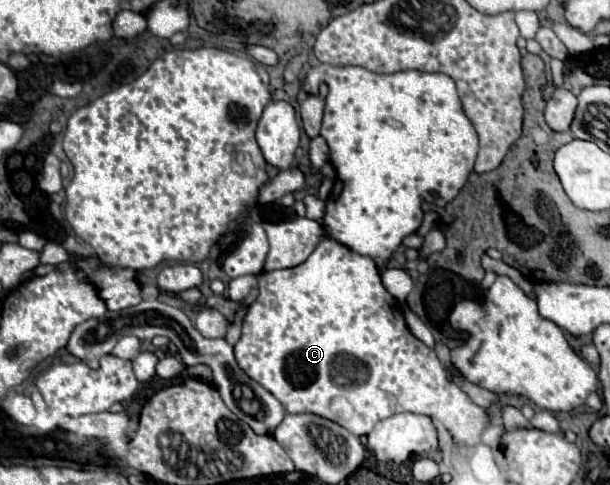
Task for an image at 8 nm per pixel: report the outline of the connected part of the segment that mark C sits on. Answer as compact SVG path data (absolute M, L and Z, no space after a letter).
M323 236L313 254L299 266L263 272L257 282L259 296L243 318L243 334L235 344L239 366L265 390L269 390L287 412L313 412L345 426L355 436L369 434L373 426L397 412L429 414L441 422L455 444L475 446L481 442L491 416L477 406L457 384L449 382L433 348L415 338L399 310L397 300L383 288L377 262L349 250L345 244Z

